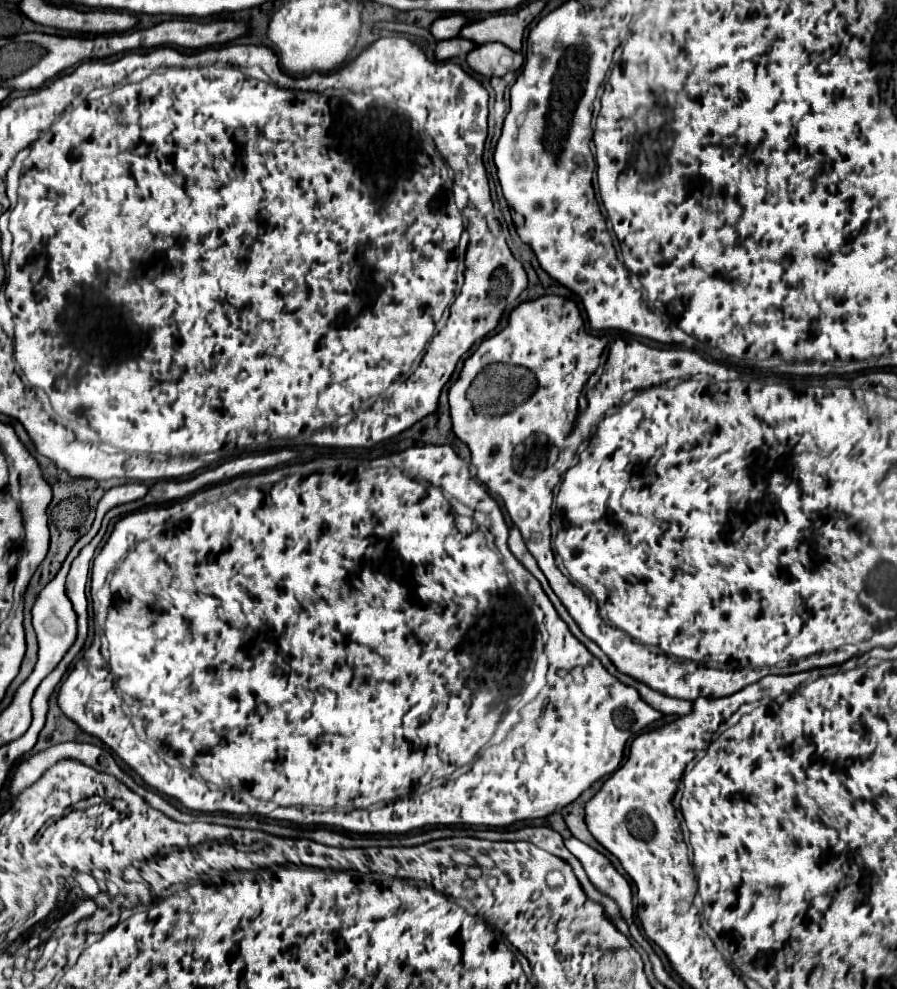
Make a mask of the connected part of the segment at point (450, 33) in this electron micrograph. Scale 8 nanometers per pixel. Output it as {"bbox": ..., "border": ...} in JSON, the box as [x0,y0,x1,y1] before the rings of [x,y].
{"bbox":[429,14,467,40],"border":[[[461,14],[441,16],[441,18],[437,18],[437,20],[429,26],[429,32],[433,34],[435,40],[447,40],[447,38],[459,36],[459,30],[463,28],[463,24],[467,24],[467,20],[465,20]]]}

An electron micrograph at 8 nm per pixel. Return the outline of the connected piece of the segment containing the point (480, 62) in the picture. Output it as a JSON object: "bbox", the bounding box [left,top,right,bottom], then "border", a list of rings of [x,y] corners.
{"bbox":[467,42,523,76],"border":[[[487,42],[475,46],[471,54],[467,54],[467,64],[473,72],[481,76],[505,76],[507,72],[517,72],[523,64],[523,56],[501,42]]]}

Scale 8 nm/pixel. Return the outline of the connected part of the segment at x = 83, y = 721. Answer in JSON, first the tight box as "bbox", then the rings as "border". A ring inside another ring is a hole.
{"bbox":[57,446,661,834],"border":[[[413,446],[413,448],[407,448],[407,450],[399,452],[399,454],[391,454],[391,456],[387,458],[387,460],[391,460],[391,466],[373,466],[371,462],[365,462],[365,464],[363,464],[361,460],[355,460],[355,458],[339,458],[339,460],[335,460],[333,464],[329,464],[328,466],[329,461],[326,459],[328,458],[320,457],[306,462],[294,462],[287,464],[287,466],[281,466],[281,468],[277,468],[277,470],[269,470],[269,472],[255,474],[255,476],[239,476],[235,478],[235,480],[227,482],[227,484],[219,484],[219,486],[207,488],[207,490],[197,492],[197,494],[193,494],[193,496],[189,496],[189,498],[185,498],[185,500],[179,500],[177,504],[168,505],[169,507],[160,506],[150,508],[146,509],[147,512],[145,512],[145,510],[138,510],[139,512],[137,513],[131,512],[120,518],[118,521],[119,524],[115,524],[115,528],[113,528],[109,540],[105,542],[105,546],[103,546],[101,552],[97,554],[97,558],[95,558],[95,562],[93,562],[93,570],[91,570],[91,592],[94,594],[93,597],[96,605],[108,606],[108,614],[105,623],[105,637],[109,644],[110,671],[114,673],[109,672],[109,666],[107,666],[105,658],[101,656],[100,633],[99,630],[96,629],[91,646],[89,646],[89,648],[83,652],[83,656],[75,662],[73,670],[71,670],[69,676],[63,680],[63,684],[61,684],[59,692],[57,692],[57,704],[59,704],[61,712],[63,712],[69,720],[73,720],[83,732],[87,732],[87,734],[99,738],[103,744],[107,744],[107,746],[109,746],[109,748],[111,748],[111,750],[113,750],[113,752],[115,752],[133,772],[137,772],[137,774],[143,778],[143,782],[147,786],[160,794],[169,796],[169,798],[179,800],[179,802],[181,802],[185,808],[189,808],[189,810],[195,810],[195,812],[227,812],[227,814],[237,814],[237,816],[247,814],[249,808],[240,801],[238,797],[240,795],[237,795],[235,791],[239,790],[240,792],[243,786],[251,788],[251,782],[253,782],[253,796],[255,796],[255,798],[275,802],[275,804],[281,808],[281,810],[279,810],[279,808],[273,810],[271,818],[287,820],[287,822],[295,822],[295,824],[337,826],[337,828],[349,830],[349,832],[353,832],[353,834],[405,834],[405,832],[411,832],[411,830],[415,830],[415,828],[439,826],[439,824],[441,824],[441,826],[467,824],[467,826],[507,828],[507,826],[511,826],[511,824],[515,824],[515,822],[533,820],[533,818],[545,818],[545,816],[553,814],[557,808],[565,808],[565,806],[571,804],[581,792],[585,792],[595,780],[599,780],[599,778],[603,778],[603,776],[607,776],[607,774],[613,774],[613,772],[619,768],[619,762],[621,762],[621,758],[623,758],[623,750],[625,750],[627,740],[629,740],[631,736],[637,736],[639,732],[643,732],[651,722],[659,720],[661,714],[659,714],[655,708],[651,708],[647,702],[643,702],[643,698],[639,698],[639,692],[637,692],[635,688],[625,686],[625,684],[621,684],[615,676],[611,676],[611,674],[605,670],[605,667],[599,659],[594,657],[585,646],[573,636],[569,628],[567,628],[567,624],[559,618],[557,610],[553,608],[553,604],[551,604],[551,600],[549,600],[547,594],[545,594],[542,589],[540,582],[513,554],[511,554],[511,550],[509,550],[509,546],[507,546],[509,526],[507,526],[507,522],[505,522],[505,516],[503,516],[499,504],[495,502],[495,498],[489,496],[489,492],[485,490],[485,486],[479,484],[479,482],[473,478],[471,468],[467,466],[467,462],[461,460],[461,458],[453,452],[451,446]],[[115,538],[121,538],[121,540],[123,540],[123,538],[129,538],[129,540],[125,540],[125,542],[133,542],[133,544],[136,545],[131,548],[125,556],[125,550],[115,548]],[[520,580],[525,580],[522,582],[526,582],[527,590],[531,592],[535,603],[539,604],[541,610],[545,612],[545,626],[547,626],[547,632],[549,632],[549,640],[551,640],[551,642],[547,640],[546,643],[543,644],[541,634],[539,634],[539,628],[537,628],[537,622],[535,622],[535,618],[533,618],[533,614],[531,614],[531,606],[527,606],[527,602],[523,602],[523,598],[519,598],[519,594],[511,594],[511,586],[512,592],[516,593],[515,585],[520,584]],[[531,664],[533,664],[533,679],[523,689],[523,676],[527,674],[527,670],[531,668]],[[519,690],[523,690],[519,701],[520,709],[508,709],[498,723],[495,731],[495,720],[499,718],[499,716],[491,716],[491,702],[493,702],[495,694],[497,694],[497,698],[513,698],[515,692],[519,692]],[[493,732],[495,733],[492,739],[496,739],[496,743],[502,742],[499,746],[493,746],[493,748],[489,748],[483,752],[483,758],[479,758],[479,762],[473,762],[473,758],[477,756],[477,752],[491,740]],[[471,762],[473,762],[473,766],[471,766],[469,772],[465,772],[465,778],[461,776],[461,778],[449,780],[449,776],[451,776],[455,770],[459,770],[461,766],[467,766],[467,764],[471,764]],[[377,802],[385,802],[383,810],[373,810],[373,812],[367,812],[367,810],[351,810],[351,812],[313,812],[313,810],[299,810],[299,806],[323,806],[323,808],[335,808],[335,806],[347,808],[347,806],[351,806],[351,808],[367,808],[367,806],[377,804]]]}

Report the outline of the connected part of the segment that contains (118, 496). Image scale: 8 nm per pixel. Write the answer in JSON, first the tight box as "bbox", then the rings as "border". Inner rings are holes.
{"bbox":[93,482,149,534],"border":[[[127,482],[127,484],[121,484],[121,486],[115,486],[111,490],[105,492],[105,496],[99,500],[99,506],[97,506],[97,522],[93,526],[93,534],[97,530],[97,524],[99,520],[105,516],[107,510],[119,506],[119,504],[125,504],[125,502],[133,502],[133,500],[139,500],[147,494],[149,486],[147,484],[141,484],[141,482]]]}

